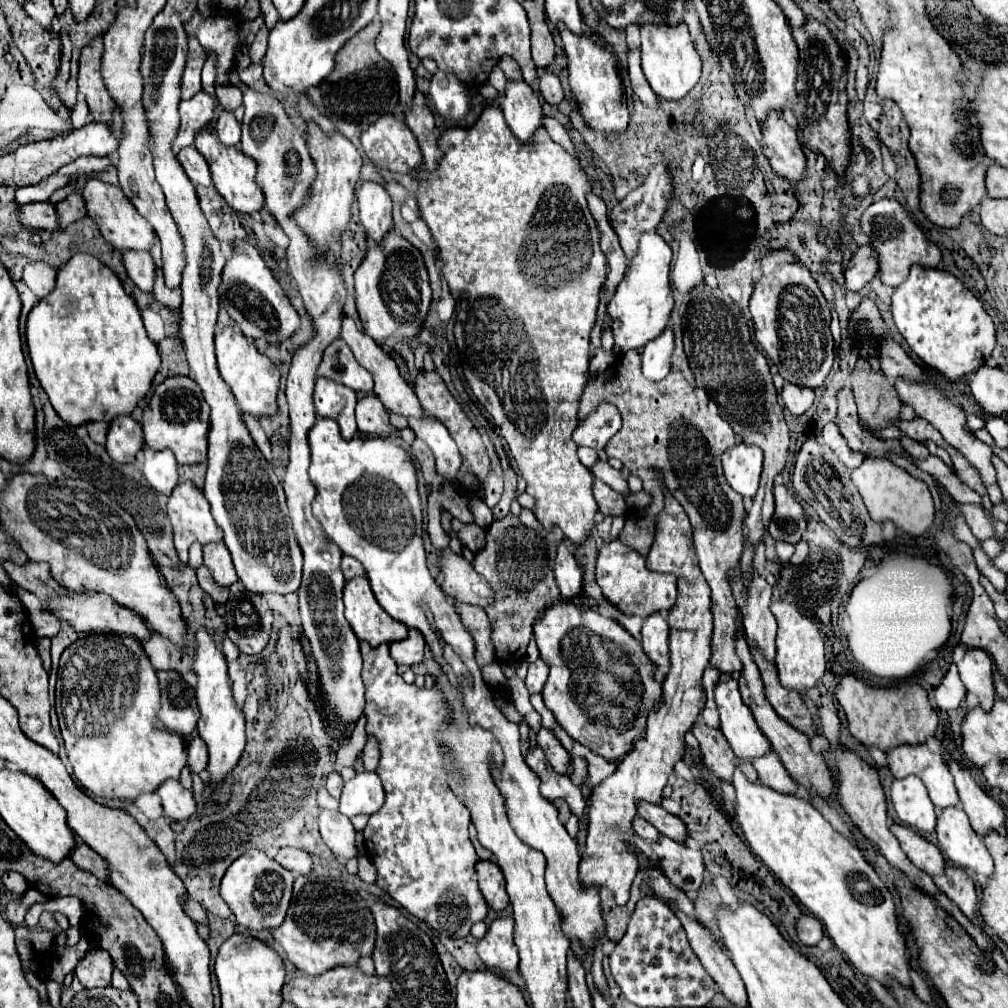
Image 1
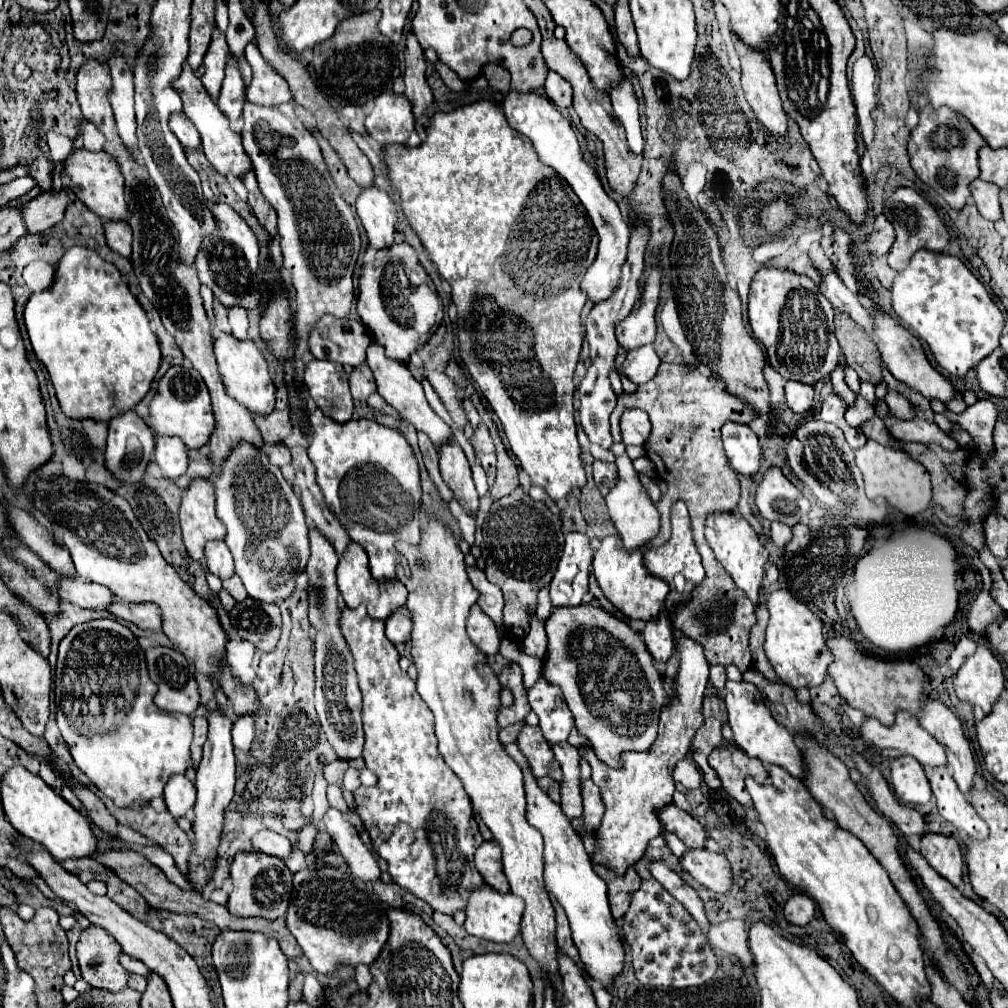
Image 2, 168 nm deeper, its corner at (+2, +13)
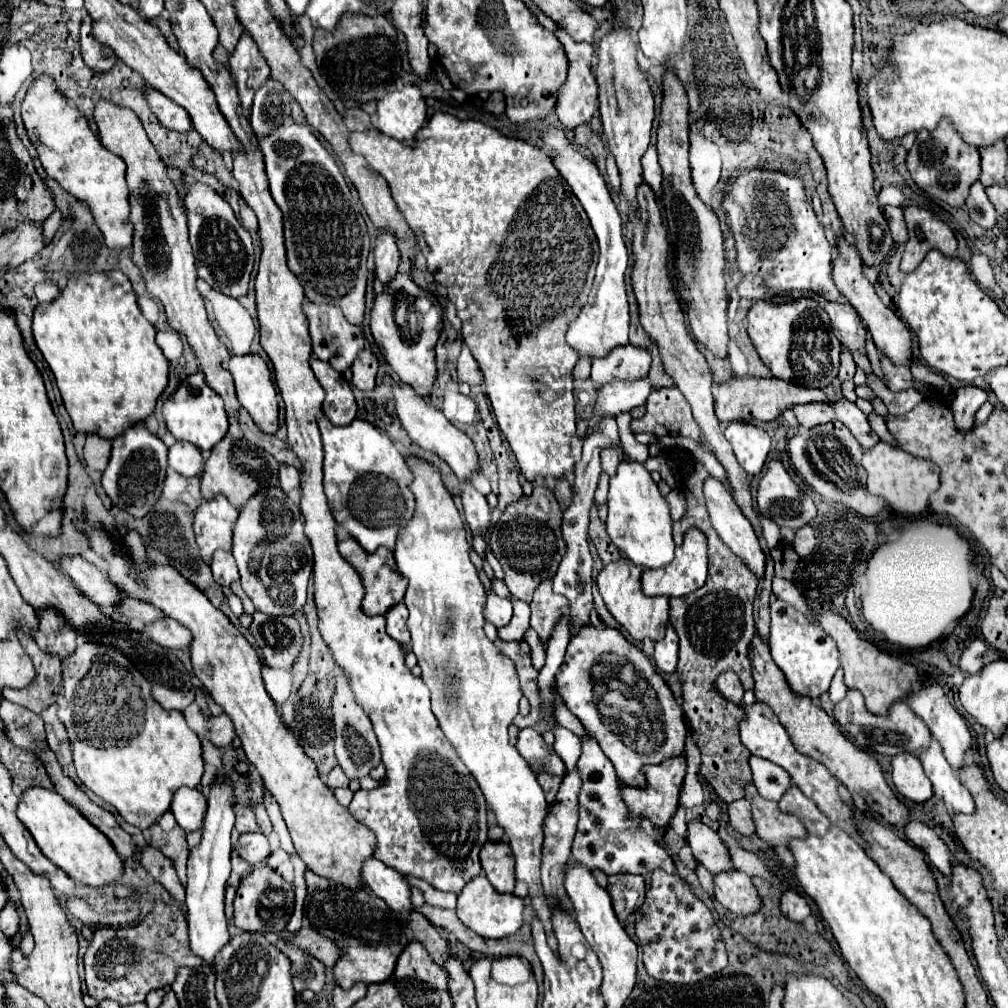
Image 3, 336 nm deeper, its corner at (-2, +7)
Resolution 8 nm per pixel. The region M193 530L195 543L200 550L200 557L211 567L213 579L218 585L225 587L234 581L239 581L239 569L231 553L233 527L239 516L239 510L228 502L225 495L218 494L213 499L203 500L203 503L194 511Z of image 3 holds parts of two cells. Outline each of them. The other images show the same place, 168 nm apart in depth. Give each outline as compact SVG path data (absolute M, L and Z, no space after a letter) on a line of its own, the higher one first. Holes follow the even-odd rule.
M218 494L213 499L203 500L194 512L195 543L202 561L209 566L216 550L231 551L233 527L239 510L228 502L225 495Z
M216 550L209 566L213 579L222 588L240 579L239 569L231 551Z

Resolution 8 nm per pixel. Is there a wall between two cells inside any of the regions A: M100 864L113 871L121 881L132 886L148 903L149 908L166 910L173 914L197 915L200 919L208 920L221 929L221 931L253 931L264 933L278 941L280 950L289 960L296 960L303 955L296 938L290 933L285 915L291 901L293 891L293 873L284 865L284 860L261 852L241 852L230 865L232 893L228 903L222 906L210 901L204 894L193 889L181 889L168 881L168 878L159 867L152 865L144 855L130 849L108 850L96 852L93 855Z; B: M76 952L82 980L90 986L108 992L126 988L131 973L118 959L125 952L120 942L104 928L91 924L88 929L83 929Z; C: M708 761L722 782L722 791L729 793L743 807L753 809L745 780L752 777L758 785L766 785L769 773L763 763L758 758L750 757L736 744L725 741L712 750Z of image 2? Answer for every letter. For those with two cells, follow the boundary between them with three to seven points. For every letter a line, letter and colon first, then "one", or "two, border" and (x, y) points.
A: two, border (226, 905), (227, 910), (235, 916), (258, 916), (269, 920), (281, 916), (284, 917)
B: one
C: one

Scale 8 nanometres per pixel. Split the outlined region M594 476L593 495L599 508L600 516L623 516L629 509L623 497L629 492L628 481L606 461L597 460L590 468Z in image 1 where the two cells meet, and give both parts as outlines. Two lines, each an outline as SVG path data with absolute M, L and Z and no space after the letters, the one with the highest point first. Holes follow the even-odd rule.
M598 459L590 468L590 473L594 476L594 479L604 482L616 492L623 494L629 492L628 481L620 474L619 470L612 468L606 461Z
M598 479L594 480L593 495L600 516L625 517L628 514L629 509L624 501L624 494L612 490L610 486Z

